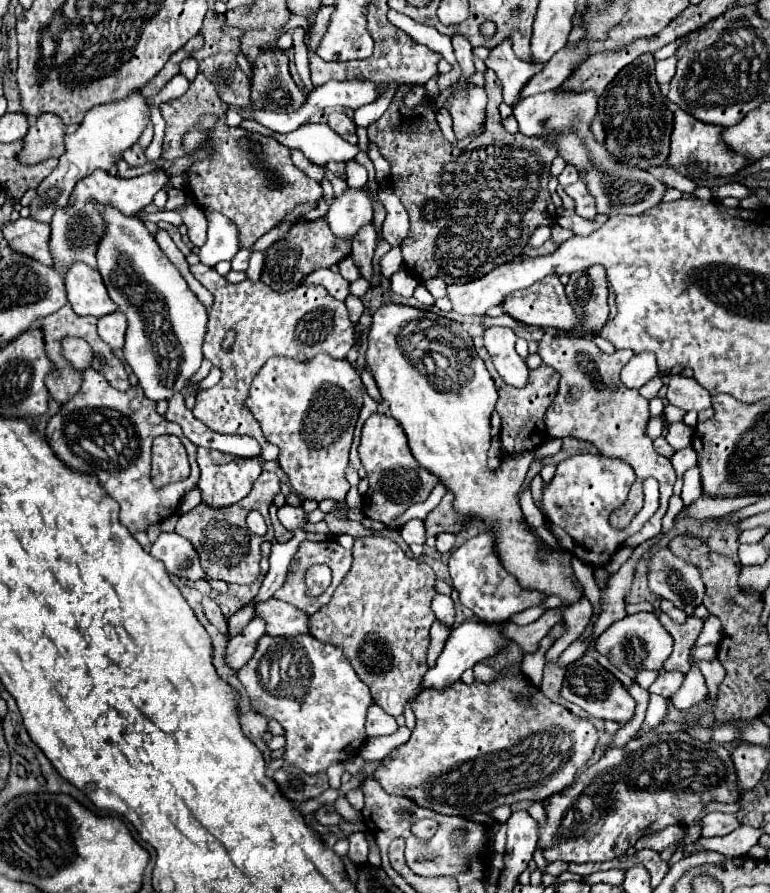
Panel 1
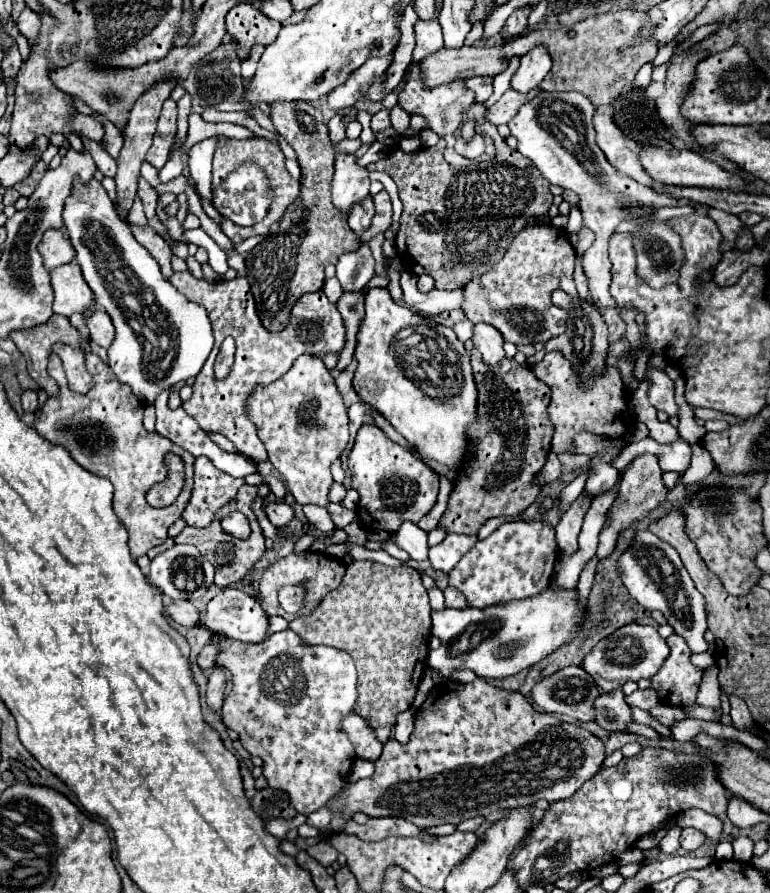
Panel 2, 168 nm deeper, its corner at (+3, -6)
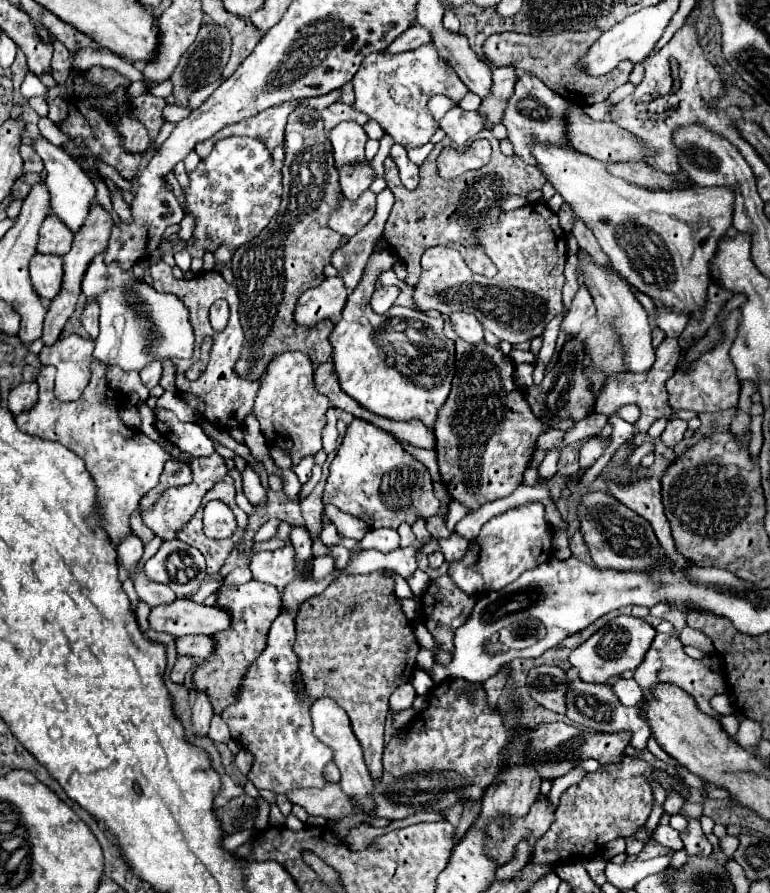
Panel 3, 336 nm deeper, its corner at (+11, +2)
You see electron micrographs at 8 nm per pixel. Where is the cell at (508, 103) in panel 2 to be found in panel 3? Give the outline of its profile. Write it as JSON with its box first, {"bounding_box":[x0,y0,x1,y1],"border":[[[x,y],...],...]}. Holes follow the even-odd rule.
{"bounding_box":[440,106,486,146],"border":[[[460,106],[448,110],[440,120],[440,128],[454,140],[456,146],[466,146],[472,136],[476,136],[482,128],[486,128],[486,116],[480,110],[466,112]]]}

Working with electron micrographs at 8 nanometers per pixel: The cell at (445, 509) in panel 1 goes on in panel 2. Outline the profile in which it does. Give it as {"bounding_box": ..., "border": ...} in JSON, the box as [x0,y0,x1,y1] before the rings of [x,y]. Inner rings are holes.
{"bounding_box":[440,348,554,534],"border":[[[476,348],[470,350],[470,362],[474,372],[474,382],[478,386],[478,418],[476,424],[468,426],[468,440],[476,442],[476,450],[462,464],[460,476],[450,494],[448,508],[440,520],[440,528],[454,534],[476,534],[478,528],[494,516],[516,516],[524,512],[540,494],[542,486],[532,482],[546,464],[546,456],[550,454],[550,440],[554,434],[552,422],[548,420],[546,414],[550,402],[548,386],[534,376],[532,368],[520,366],[512,358],[500,360],[500,368],[488,368],[482,362],[482,356]]]}

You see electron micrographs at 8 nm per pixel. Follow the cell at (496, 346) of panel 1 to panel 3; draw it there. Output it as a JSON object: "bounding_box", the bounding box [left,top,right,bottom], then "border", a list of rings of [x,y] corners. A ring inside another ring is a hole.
{"bounding_box":[450,312,484,344],"border":[[[454,312],[450,314],[450,322],[452,322],[452,328],[454,332],[470,342],[470,344],[478,344],[484,340],[484,326],[478,322],[476,316],[468,314],[468,312]]]}

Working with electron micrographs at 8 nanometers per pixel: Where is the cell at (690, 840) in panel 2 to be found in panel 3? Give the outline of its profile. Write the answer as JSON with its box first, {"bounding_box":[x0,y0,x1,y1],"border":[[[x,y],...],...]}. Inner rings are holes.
{"bounding_box":[652,826,684,850],"border":[[[658,826],[656,832],[652,834],[652,838],[654,838],[658,844],[666,846],[666,848],[674,848],[674,850],[684,848],[682,838],[680,838],[680,832],[674,830],[672,826]]]}

